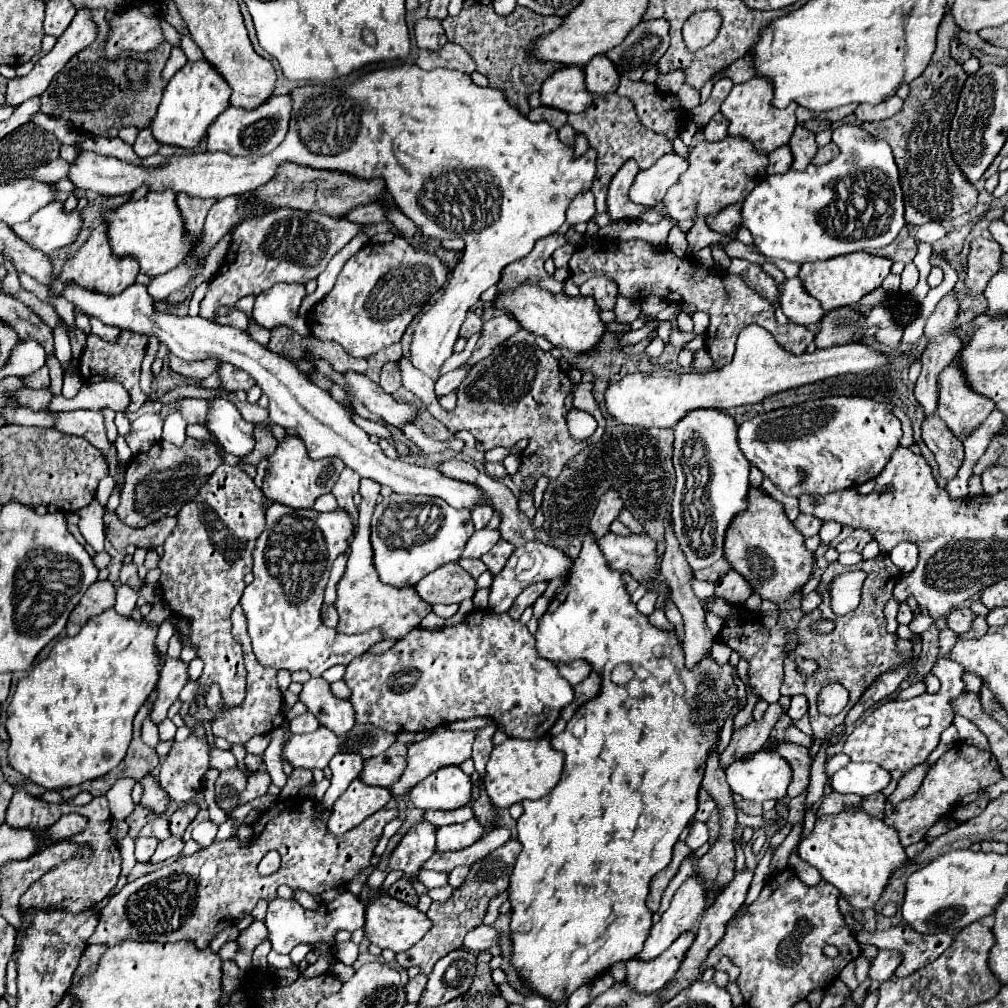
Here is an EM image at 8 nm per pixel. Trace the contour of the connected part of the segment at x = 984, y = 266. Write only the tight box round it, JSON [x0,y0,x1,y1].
[965,237,1001,294]

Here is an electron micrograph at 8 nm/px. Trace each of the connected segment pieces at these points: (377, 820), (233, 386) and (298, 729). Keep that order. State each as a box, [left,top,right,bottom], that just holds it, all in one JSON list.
[[87,796,397,950],[217,364,255,392],[289,712,319,734]]

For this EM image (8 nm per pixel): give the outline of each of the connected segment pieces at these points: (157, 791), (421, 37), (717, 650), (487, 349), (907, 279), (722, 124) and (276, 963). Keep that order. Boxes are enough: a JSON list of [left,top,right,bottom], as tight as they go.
[[141,774,169,814],[415,18,447,50],[712,640,732,666],[463,314,519,366],[901,264,919,292],[703,114,727,142],[267,950,297,968]]

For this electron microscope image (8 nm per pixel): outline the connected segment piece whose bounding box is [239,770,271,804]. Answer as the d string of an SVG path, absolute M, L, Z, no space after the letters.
M261 770L253 772L251 778L247 780L247 788L245 788L245 792L239 796L239 804L251 802L253 798L267 794L269 786L271 786L271 776L269 776L269 772L261 772Z

